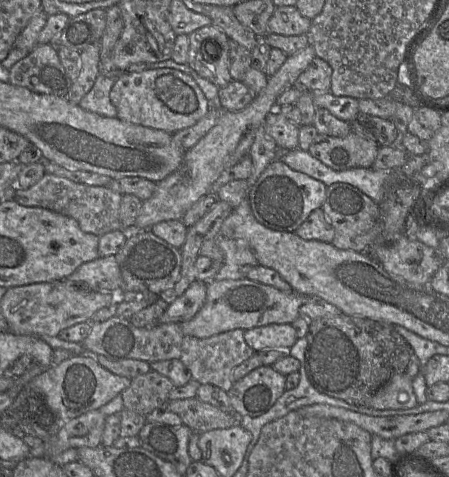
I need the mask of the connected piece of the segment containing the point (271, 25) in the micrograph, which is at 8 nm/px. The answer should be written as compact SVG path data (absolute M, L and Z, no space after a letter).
M295 6L276 7L267 23L267 34L296 36L308 34L311 20L304 17Z

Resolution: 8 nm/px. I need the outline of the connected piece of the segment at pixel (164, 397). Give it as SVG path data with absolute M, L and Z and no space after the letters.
M150 370L145 374L133 378L130 385L122 391L121 396L124 409L146 416L154 409L167 404L169 401L168 395L173 388L174 384L169 378L154 370Z

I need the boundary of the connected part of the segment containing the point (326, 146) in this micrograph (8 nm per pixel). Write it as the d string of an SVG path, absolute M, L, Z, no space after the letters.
M351 132L344 137L318 134L308 153L336 171L371 168L378 154L374 142Z

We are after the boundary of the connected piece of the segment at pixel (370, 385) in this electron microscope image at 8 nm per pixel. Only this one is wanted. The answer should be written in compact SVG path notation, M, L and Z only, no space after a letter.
M340 313L339 315L333 317L322 317L308 321L309 321L308 333L306 334L305 337L299 338L300 341L304 339L307 342L307 346L304 350L303 360L300 360L299 358L297 359L300 362L299 371L301 374L305 374L307 376L307 379L309 378L314 388L319 392L334 398L338 398L349 404L353 404L356 406L370 407L370 401L373 395L376 393L376 391L380 387L382 387L386 382L388 382L394 374L404 374L408 364L413 358L418 359L410 344L395 330L394 326L390 323L374 321L364 317L349 316L344 313Z

